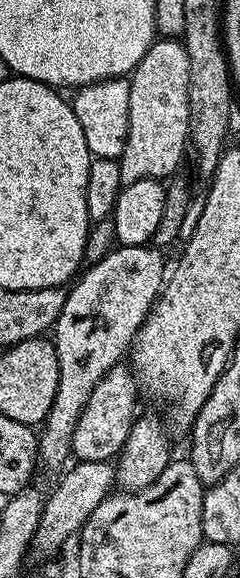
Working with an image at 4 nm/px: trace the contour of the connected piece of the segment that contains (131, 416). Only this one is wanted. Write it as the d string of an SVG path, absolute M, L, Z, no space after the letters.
M118 363L113 370L91 391L85 410L79 415L73 432L72 456L77 461L113 461L127 443L127 435L138 416L137 380L128 364Z

